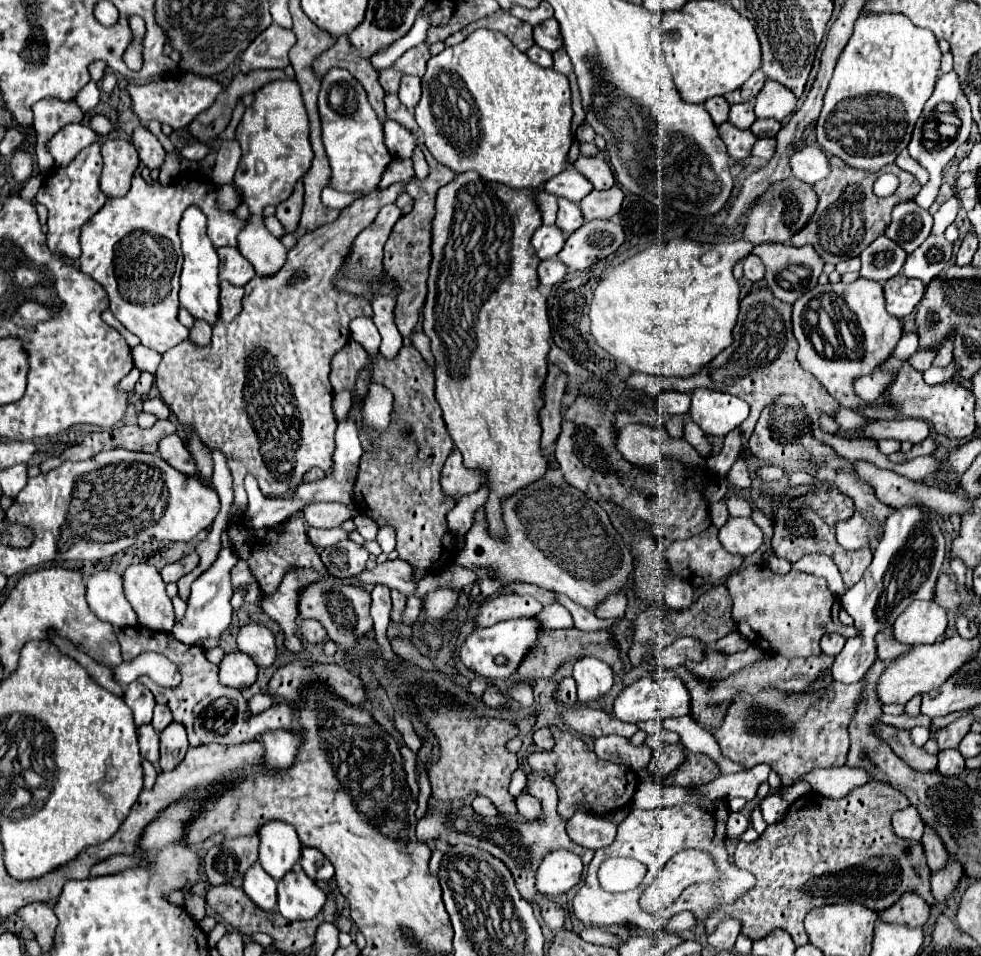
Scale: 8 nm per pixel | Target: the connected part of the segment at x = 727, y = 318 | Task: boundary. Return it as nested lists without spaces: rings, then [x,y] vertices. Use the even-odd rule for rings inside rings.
[[[739,239],[731,243],[717,243],[719,261],[713,267],[701,263],[705,245],[695,241],[669,241],[665,245],[651,245],[633,255],[625,263],[611,269],[597,285],[591,301],[591,335],[615,361],[627,365],[631,371],[663,377],[691,377],[733,343],[733,327],[739,313],[739,283],[733,277],[735,261],[747,257],[753,243]]]

